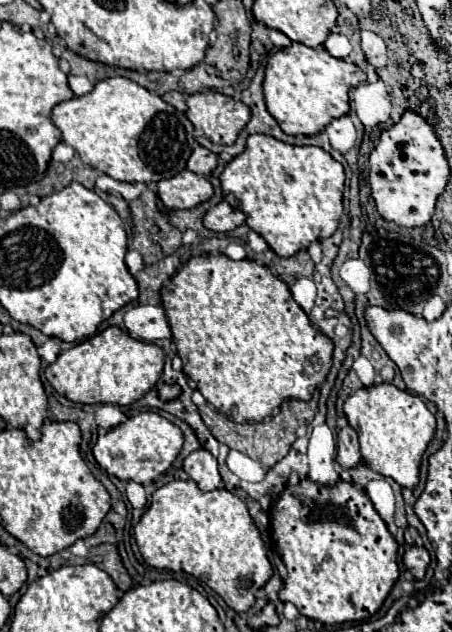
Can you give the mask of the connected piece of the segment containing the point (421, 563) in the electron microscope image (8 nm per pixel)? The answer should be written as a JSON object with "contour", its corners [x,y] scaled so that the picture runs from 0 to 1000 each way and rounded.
{"contour":[[[916,862],[894,878],[894,897],[916,910],[916,916],[938,916],[947,891],[951,891],[951,878],[938,866]]]}

